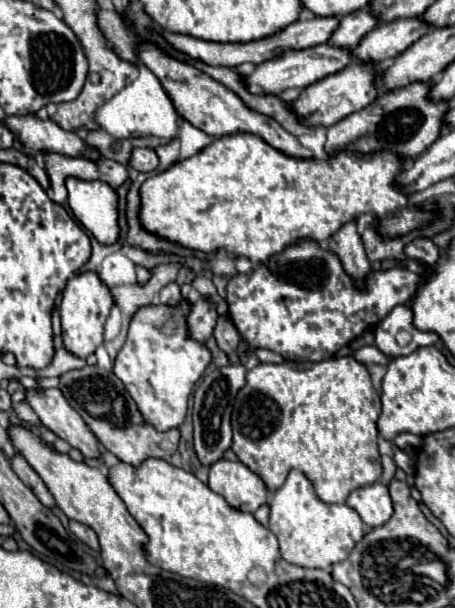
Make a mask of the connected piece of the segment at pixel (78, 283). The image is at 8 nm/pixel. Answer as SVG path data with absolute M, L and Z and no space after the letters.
M86 271L74 275L66 287L64 297L60 303L60 315L62 315L62 339L64 347L72 351L74 355L86 359L90 353L94 353L104 343L104 323L110 315L110 309L114 307L114 299L110 289L100 281L98 273Z

